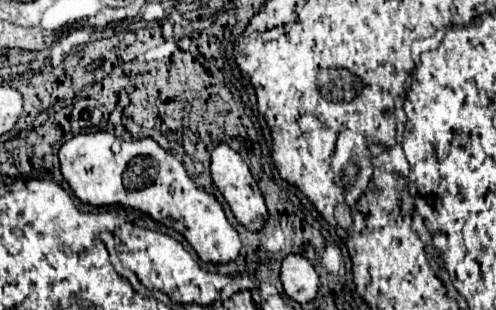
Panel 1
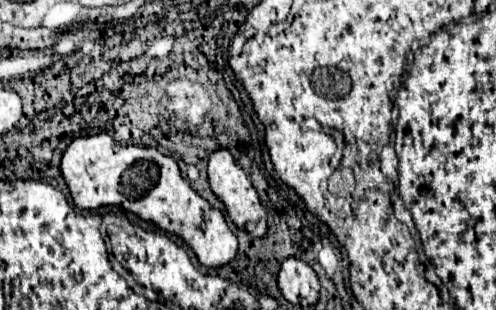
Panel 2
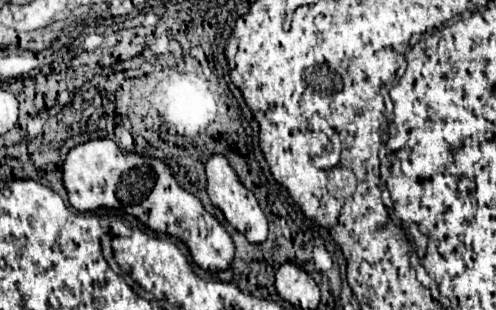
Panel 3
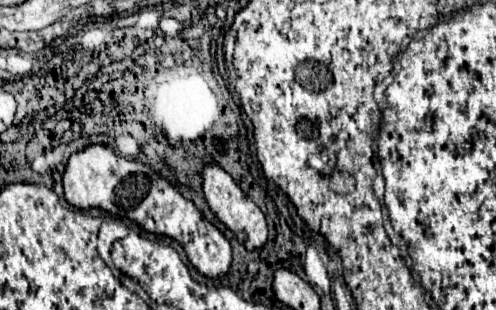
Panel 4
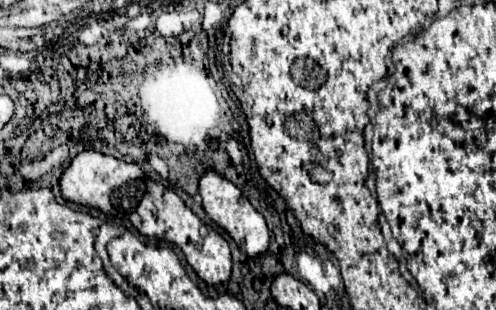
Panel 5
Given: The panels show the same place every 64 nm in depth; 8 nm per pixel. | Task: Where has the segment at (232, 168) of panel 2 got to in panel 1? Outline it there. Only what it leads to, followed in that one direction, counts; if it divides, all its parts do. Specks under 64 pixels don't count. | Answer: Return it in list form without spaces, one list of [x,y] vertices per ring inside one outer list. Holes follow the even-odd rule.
[[[218,144],[212,152],[212,164],[210,164],[210,172],[212,172],[212,180],[218,186],[218,190],[222,192],[222,196],[226,198],[226,202],[230,204],[232,214],[236,216],[236,220],[240,224],[244,224],[248,230],[262,230],[266,218],[268,218],[268,210],[264,204],[264,196],[258,188],[256,178],[252,176],[246,160],[232,150],[228,144]]]

